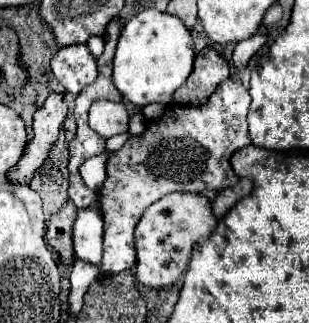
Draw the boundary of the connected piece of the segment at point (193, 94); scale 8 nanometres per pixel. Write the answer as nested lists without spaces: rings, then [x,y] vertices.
[[[203,49],[195,57],[195,67],[191,77],[185,81],[181,89],[175,91],[173,99],[177,103],[193,103],[197,99],[207,99],[221,81],[229,77],[229,63],[215,51]]]

